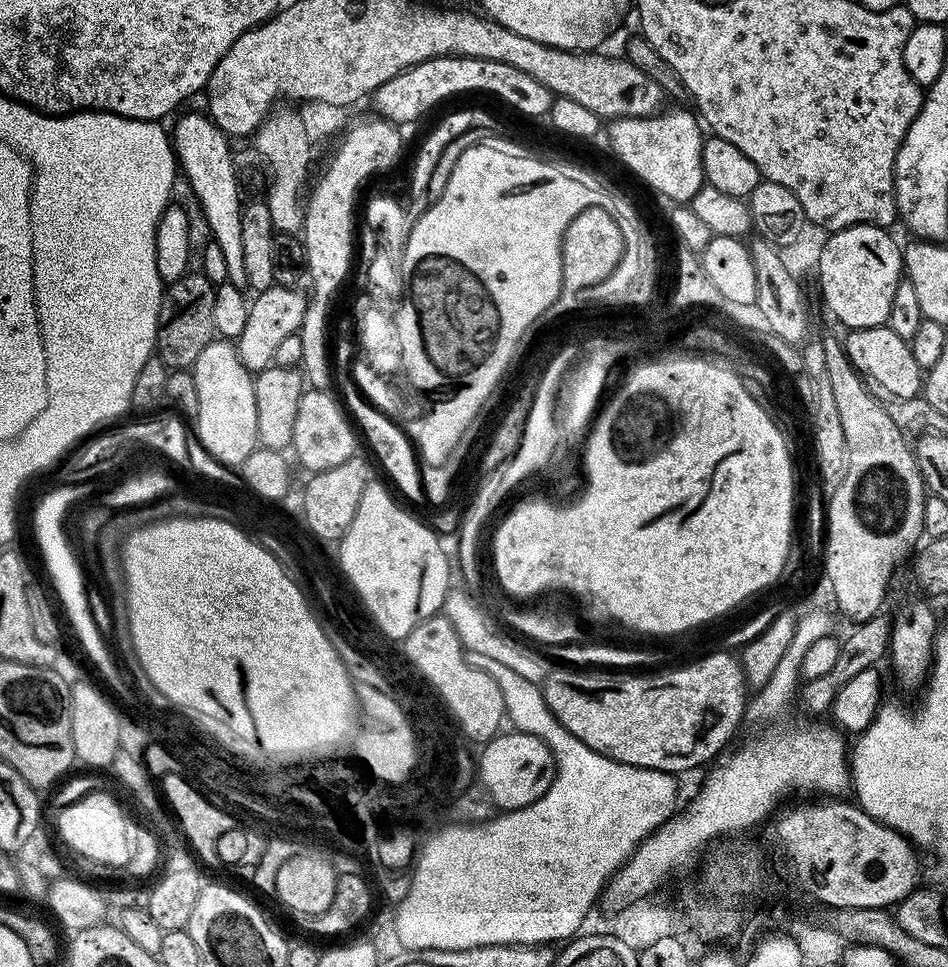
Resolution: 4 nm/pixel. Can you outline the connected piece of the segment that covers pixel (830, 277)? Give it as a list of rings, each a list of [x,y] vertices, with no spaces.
[[[855,224],[833,232],[828,237],[822,252],[818,274],[820,274],[820,292],[824,295],[824,304],[845,324],[845,329],[878,328],[888,323],[890,306],[894,299],[894,290],[898,290],[904,270],[904,257],[901,245],[896,245],[893,233],[886,228],[873,224]]]

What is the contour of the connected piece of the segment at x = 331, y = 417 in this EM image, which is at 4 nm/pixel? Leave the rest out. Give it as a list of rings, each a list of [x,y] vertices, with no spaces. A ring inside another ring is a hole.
[[[328,390],[304,391],[298,402],[298,414],[294,414],[294,434],[290,448],[291,451],[296,451],[301,466],[308,474],[330,470],[334,466],[342,466],[342,462],[346,462],[358,452],[358,448],[356,448],[357,433],[346,415],[341,401],[337,397],[335,400],[330,393],[331,391]]]

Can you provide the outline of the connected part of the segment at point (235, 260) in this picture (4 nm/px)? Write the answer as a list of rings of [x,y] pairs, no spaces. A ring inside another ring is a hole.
[[[200,112],[177,115],[176,125],[170,128],[170,139],[179,171],[183,179],[184,176],[188,179],[188,184],[200,203],[200,212],[208,223],[211,243],[222,250],[222,258],[226,261],[227,283],[244,286],[248,279],[242,255],[242,199],[240,200],[240,180],[236,177],[236,164],[232,161],[232,148],[228,145],[231,143],[211,116]]]

